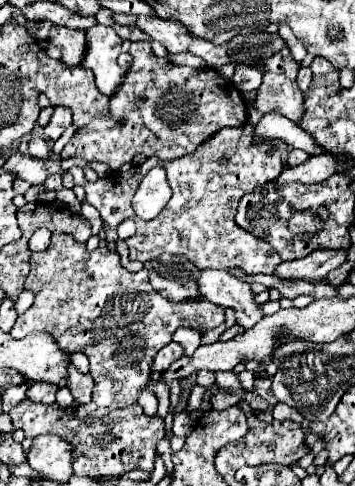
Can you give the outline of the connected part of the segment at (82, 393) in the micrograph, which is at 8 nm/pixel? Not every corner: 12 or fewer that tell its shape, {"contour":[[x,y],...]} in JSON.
{"contour":[[70,362],[66,385],[78,403],[88,403],[94,391],[92,375]]}

